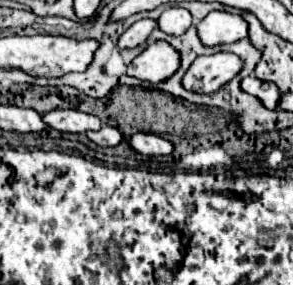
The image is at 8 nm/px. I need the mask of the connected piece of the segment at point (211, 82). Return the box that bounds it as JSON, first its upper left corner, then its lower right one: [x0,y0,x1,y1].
[183,52,243,94]

